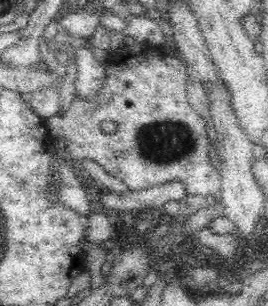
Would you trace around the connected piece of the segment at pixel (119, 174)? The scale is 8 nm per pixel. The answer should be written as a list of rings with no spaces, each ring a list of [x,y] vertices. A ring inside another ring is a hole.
[[[138,41],[123,52],[115,54],[111,62],[105,65],[106,78],[100,92],[91,101],[75,96],[65,115],[61,117],[57,114],[44,120],[52,137],[65,139],[66,150],[73,164],[77,165],[85,158],[94,160],[111,176],[125,182],[129,190],[145,190],[171,180],[180,180],[187,190],[187,195],[213,197],[221,202],[221,175],[209,159],[210,140],[206,134],[206,123],[187,100],[188,66],[163,48],[148,46]],[[104,121],[113,121],[117,124],[117,130],[113,134],[105,134],[100,126]]]

